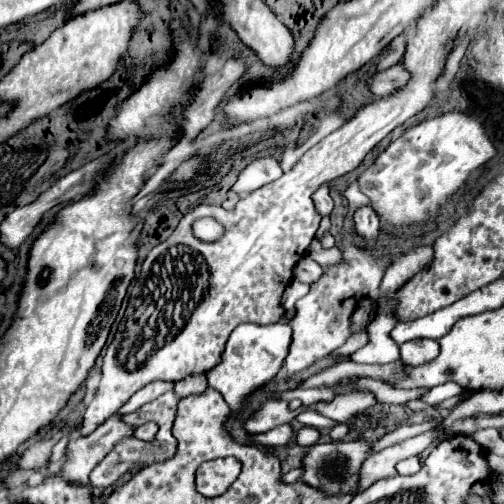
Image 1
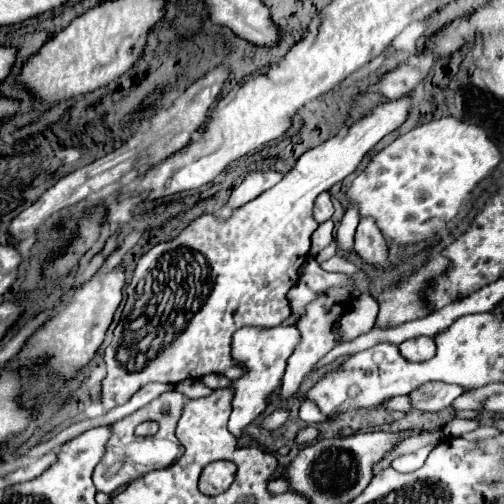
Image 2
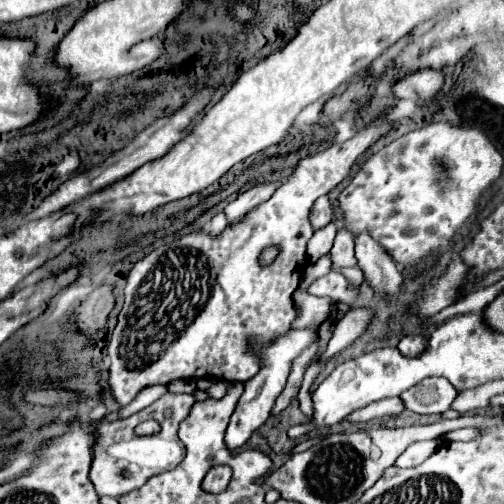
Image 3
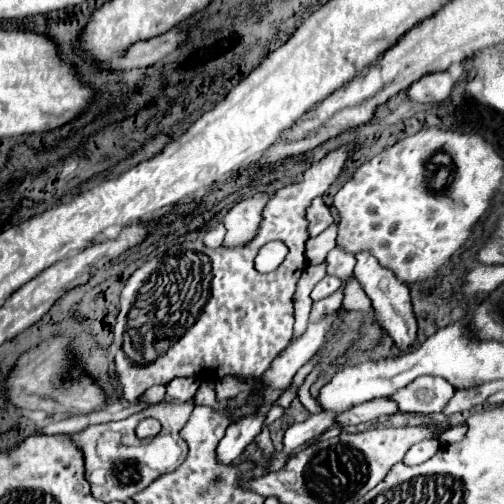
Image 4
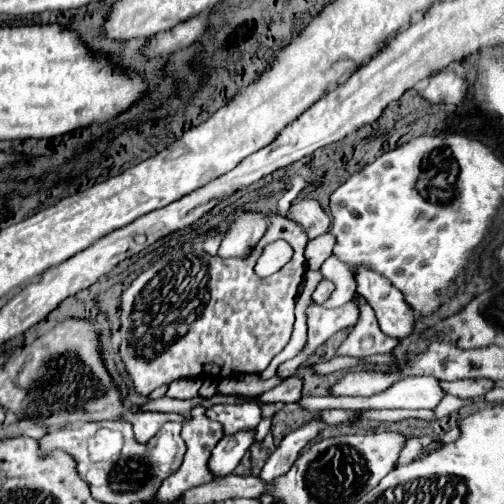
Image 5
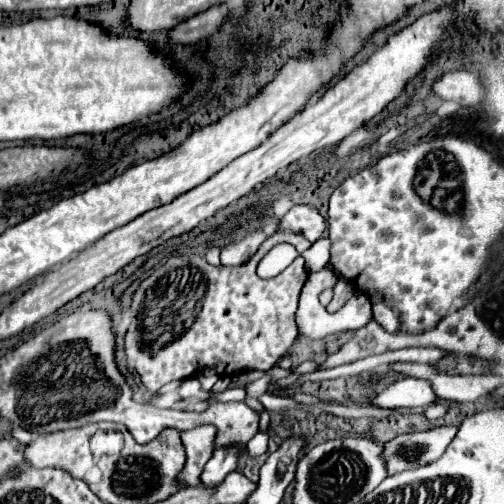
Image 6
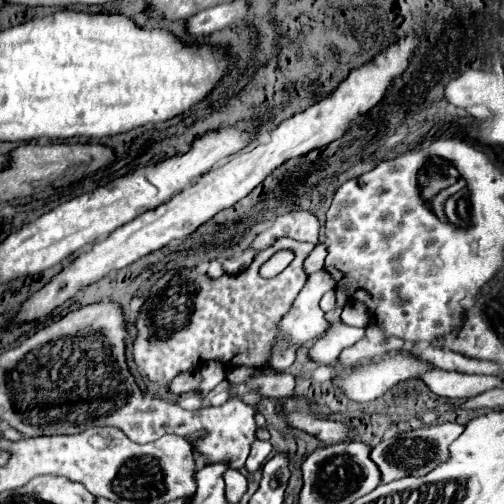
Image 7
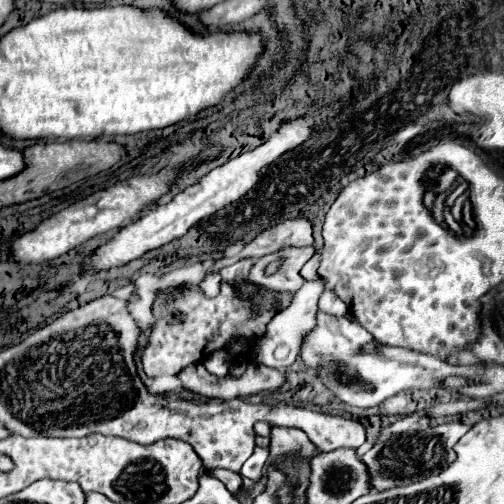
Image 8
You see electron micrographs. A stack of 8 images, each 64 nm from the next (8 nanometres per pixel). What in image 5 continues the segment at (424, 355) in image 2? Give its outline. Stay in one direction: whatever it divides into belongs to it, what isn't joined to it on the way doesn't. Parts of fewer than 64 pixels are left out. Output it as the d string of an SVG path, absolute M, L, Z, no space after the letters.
M358 266L354 270L358 292L374 308L380 328L396 340L404 340L416 326L414 312L404 294L392 286L392 282L372 270L370 266Z

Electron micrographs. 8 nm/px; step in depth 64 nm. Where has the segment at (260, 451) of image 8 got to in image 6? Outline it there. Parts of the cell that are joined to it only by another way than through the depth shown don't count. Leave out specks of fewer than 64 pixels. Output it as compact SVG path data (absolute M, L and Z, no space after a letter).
M258 432L246 446L250 456L260 456L268 450L268 432Z

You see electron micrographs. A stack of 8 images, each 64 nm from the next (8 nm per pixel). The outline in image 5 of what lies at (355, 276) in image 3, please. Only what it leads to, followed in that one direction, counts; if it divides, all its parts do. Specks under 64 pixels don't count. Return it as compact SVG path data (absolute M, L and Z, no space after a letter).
M358 292L352 298L360 310L360 318L354 326L354 330L348 334L348 338L342 342L338 348L338 356L356 356L356 358L366 358L372 354L388 354L398 346L398 340L392 340L386 336L374 316L374 310L370 308L368 300L360 296Z

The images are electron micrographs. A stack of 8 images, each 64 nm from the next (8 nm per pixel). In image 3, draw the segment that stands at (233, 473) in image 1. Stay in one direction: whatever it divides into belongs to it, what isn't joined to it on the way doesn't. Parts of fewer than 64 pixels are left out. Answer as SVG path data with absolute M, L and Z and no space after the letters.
M214 466L204 476L202 488L206 492L222 492L222 490L226 490L230 478L232 478L232 468L230 466Z

